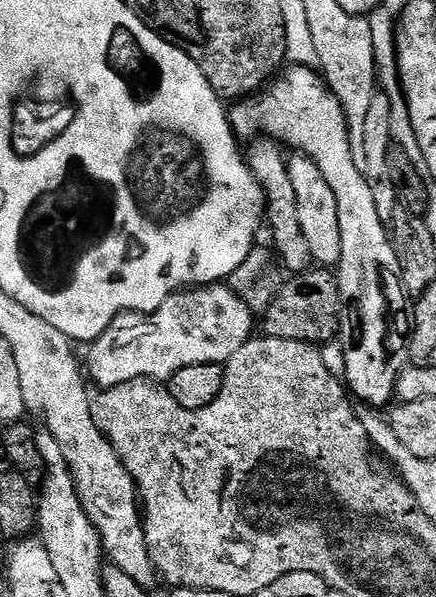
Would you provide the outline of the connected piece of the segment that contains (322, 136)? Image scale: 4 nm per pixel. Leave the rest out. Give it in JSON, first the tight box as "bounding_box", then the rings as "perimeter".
{"bounding_box":[228,65,411,408],"perimeter":[[[290,65],[280,77],[270,81],[263,92],[246,97],[234,106],[237,107],[234,110],[230,109],[228,115],[229,123],[233,125],[233,133],[238,139],[256,140],[264,136],[272,138],[274,142],[290,151],[293,149],[293,152],[311,159],[317,165],[319,172],[323,172],[323,180],[327,180],[327,188],[335,192],[339,208],[339,232],[344,245],[353,246],[353,250],[346,249],[342,253],[341,260],[335,267],[347,330],[349,326],[349,339],[345,338],[343,342],[346,352],[346,374],[343,378],[352,397],[358,403],[376,408],[388,407],[395,398],[397,377],[409,362],[411,298],[405,293],[405,286],[401,283],[401,269],[393,247],[393,239],[390,231],[385,231],[386,219],[381,218],[379,208],[375,208],[375,195],[371,193],[371,184],[367,184],[365,171],[359,165],[353,141],[349,138],[349,123],[341,101],[330,92],[324,77],[314,67]]]}

